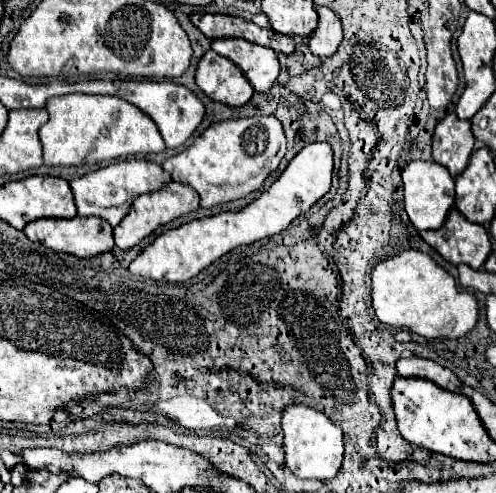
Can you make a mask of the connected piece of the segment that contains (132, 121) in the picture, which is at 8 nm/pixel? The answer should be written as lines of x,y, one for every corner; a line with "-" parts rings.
61,95
61,97
53,97
47,101
45,111
49,113
49,121
39,129
39,139
43,145
43,161
45,165
93,165
99,161
113,161
113,159
127,159
129,155
149,155
149,153
161,153
165,151
165,141
159,135
157,125
153,123
151,117
147,117
145,113
141,113
135,105
129,105
127,101
121,101
121,97
115,95

